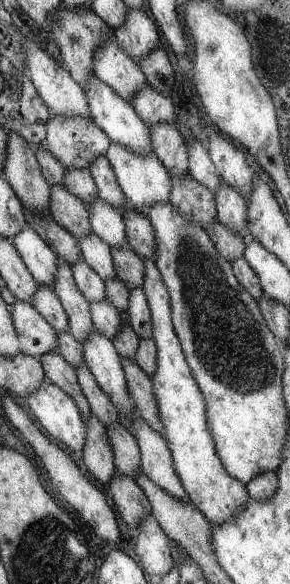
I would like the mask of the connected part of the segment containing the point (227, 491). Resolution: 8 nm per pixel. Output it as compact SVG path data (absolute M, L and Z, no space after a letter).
M143 259L145 279L141 289L151 314L152 339L157 348L156 370L151 377L158 416L172 457L173 467L189 501L211 525L225 523L236 516L250 498L246 487L225 471L215 451L207 425L205 400L191 375L180 341L171 323L171 300L155 263Z

